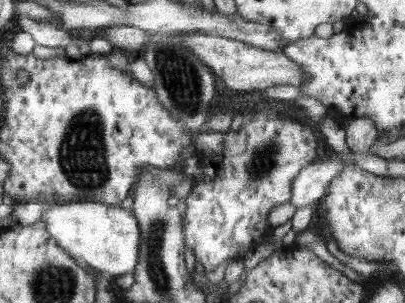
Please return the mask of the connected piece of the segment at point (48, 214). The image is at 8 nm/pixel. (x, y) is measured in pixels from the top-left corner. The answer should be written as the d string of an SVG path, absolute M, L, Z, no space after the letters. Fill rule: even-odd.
M102 202L46 203L41 224L48 225L52 236L79 262L111 277L134 273L141 261L143 232L135 214L121 205Z

